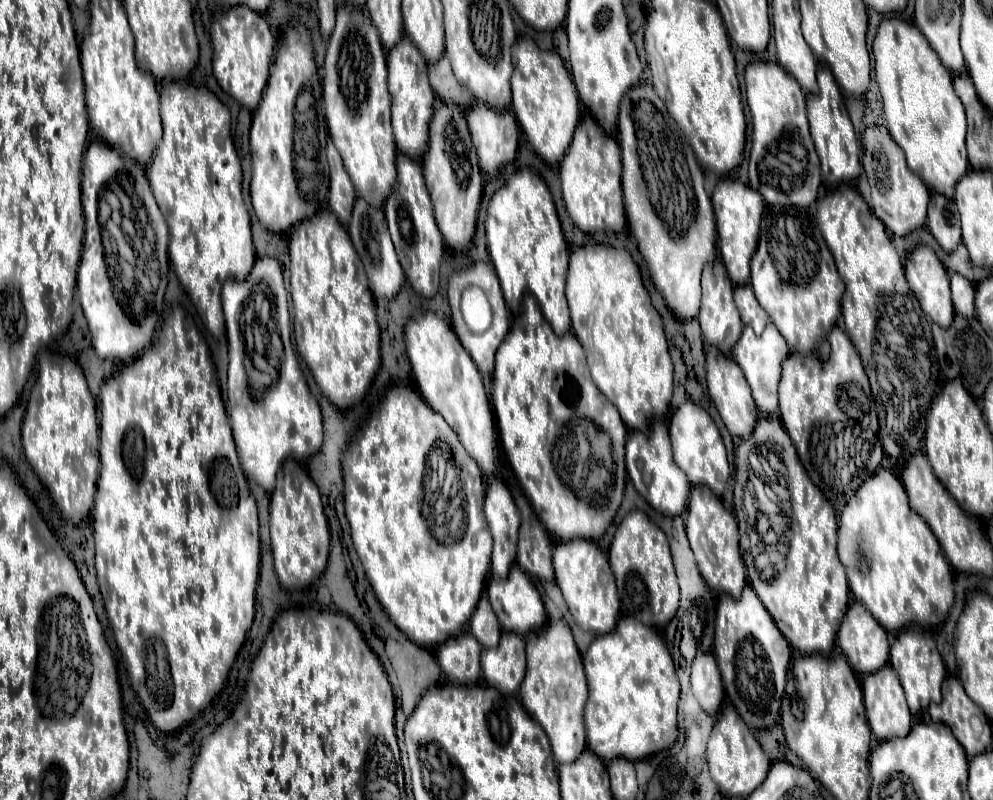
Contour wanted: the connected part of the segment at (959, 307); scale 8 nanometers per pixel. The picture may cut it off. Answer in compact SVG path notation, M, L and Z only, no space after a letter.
M950 274L952 284L952 302L960 316L972 318L974 316L974 284L960 274Z

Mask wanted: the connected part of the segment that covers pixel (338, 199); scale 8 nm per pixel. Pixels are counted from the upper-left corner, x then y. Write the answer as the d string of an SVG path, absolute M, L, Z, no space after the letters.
M328 142L328 166L330 166L330 194L328 194L328 206L336 214L338 222L342 226L348 226L352 206L356 192L352 188L352 182L348 180L348 174L344 172L340 154L336 152L334 144Z

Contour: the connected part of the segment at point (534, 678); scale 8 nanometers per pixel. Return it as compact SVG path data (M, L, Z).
M562 620L548 622L540 636L526 638L526 654L528 670L520 688L522 704L548 734L554 760L558 764L570 764L576 760L576 756L580 756L580 752L586 750L584 722L580 712L584 710L584 700L588 698L582 658L574 644L570 628Z

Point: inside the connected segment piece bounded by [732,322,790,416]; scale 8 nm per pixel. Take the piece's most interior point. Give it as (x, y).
(760, 357)

